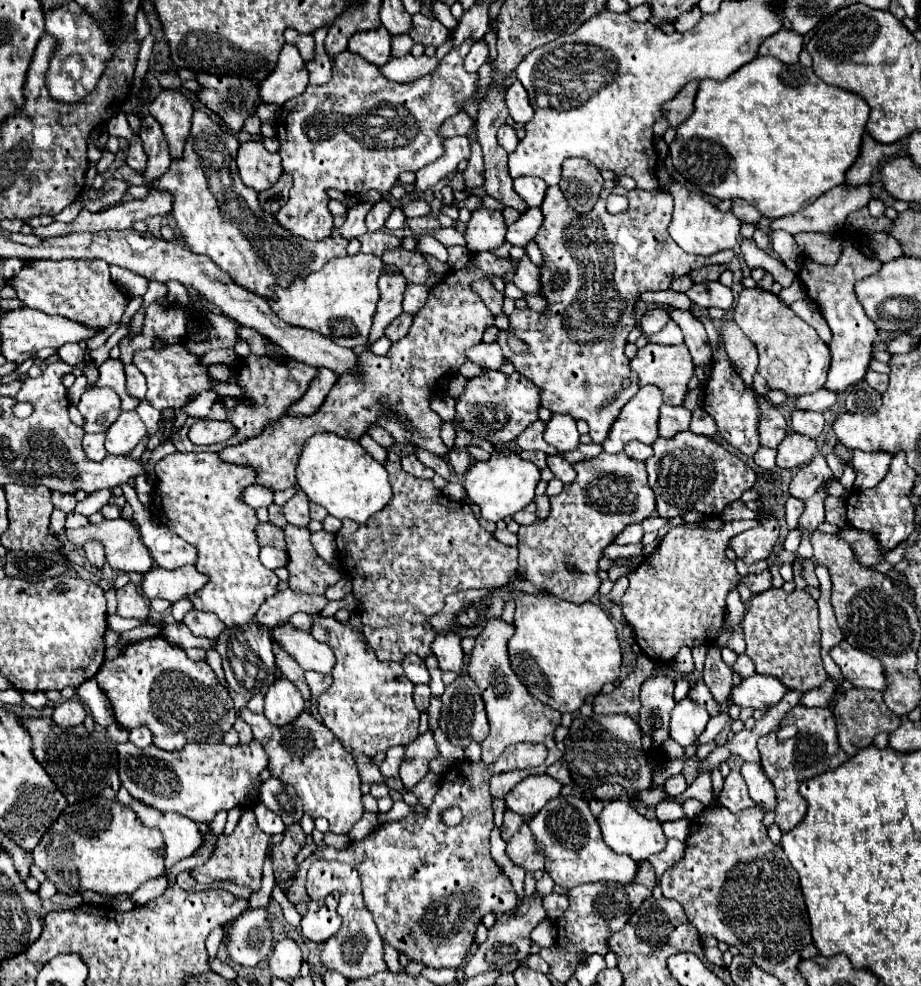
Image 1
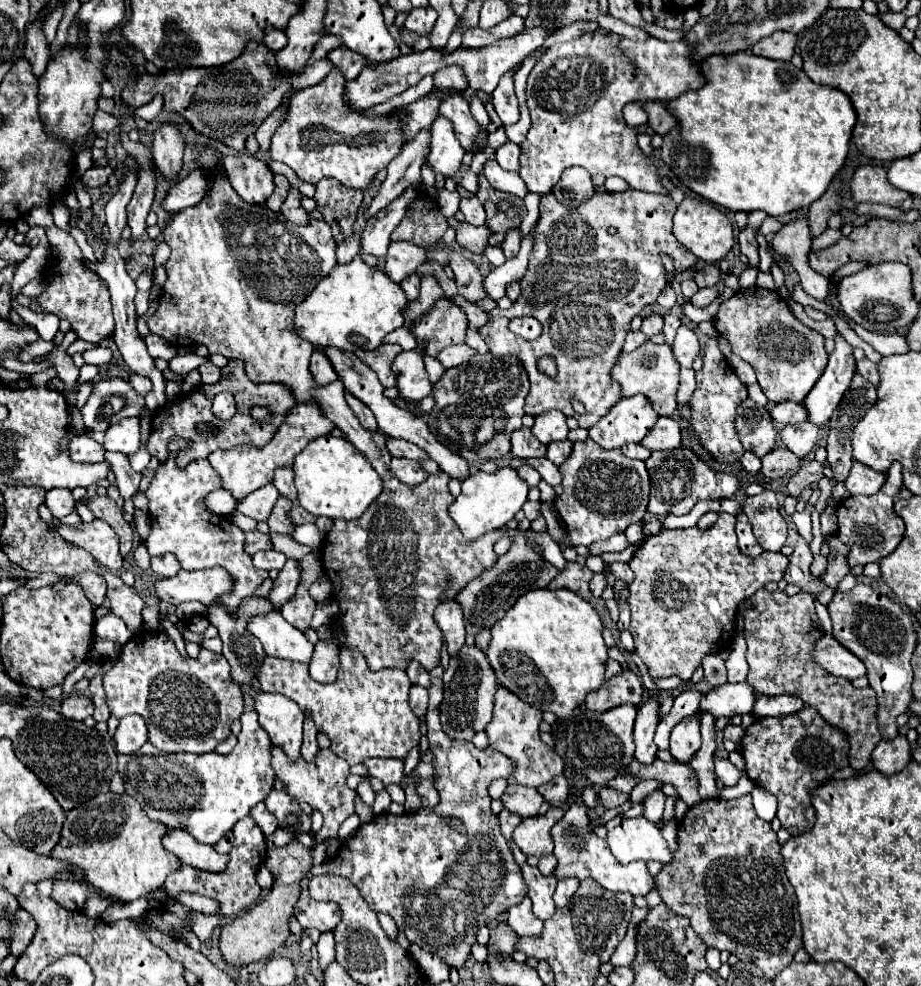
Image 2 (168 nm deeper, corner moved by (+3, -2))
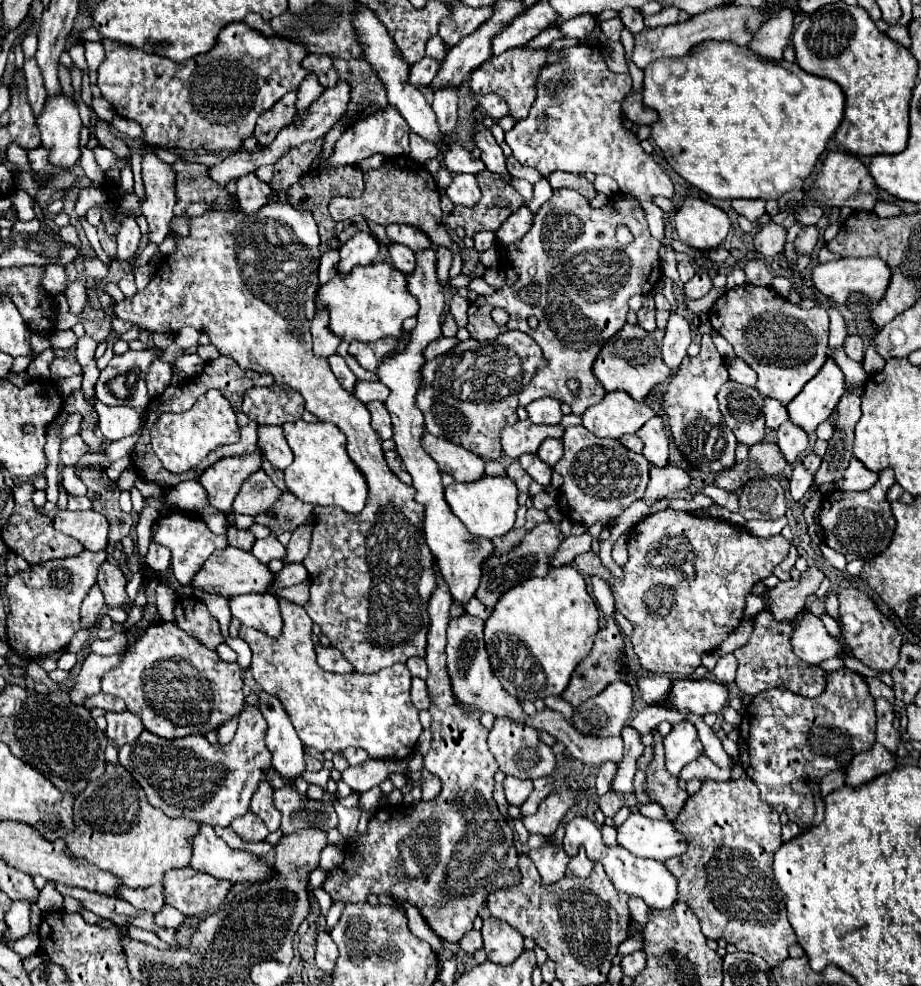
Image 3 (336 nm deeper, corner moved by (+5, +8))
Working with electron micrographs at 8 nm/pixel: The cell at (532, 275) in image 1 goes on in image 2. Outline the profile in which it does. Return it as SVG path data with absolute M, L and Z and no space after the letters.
M509 230L509 232L507 232L505 242L501 244L501 248L503 248L503 252L505 252L505 256L507 256L507 258L513 258L513 256L517 256L517 254L519 254L519 244L521 244L519 230Z

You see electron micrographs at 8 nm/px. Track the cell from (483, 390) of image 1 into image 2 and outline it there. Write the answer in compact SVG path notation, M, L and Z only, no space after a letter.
M475 354L467 364L447 370L433 386L435 408L429 412L427 424L433 434L461 458L469 462L495 460L509 454L511 446L507 436L521 428L527 394L527 372L517 358Z

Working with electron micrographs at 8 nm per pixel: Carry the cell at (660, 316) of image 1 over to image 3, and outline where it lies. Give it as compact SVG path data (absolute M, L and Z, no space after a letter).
M641 308L637 312L637 324L641 328L645 328L647 332L653 332L657 326L655 326L655 310L649 310L649 308Z

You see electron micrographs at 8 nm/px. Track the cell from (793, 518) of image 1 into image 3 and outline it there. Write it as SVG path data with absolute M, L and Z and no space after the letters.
M797 464L793 468L793 476L791 476L791 482L789 482L789 490L791 490L791 498L795 502L799 502L805 492L809 490L809 486L813 484L813 474L807 472L807 468L803 464Z

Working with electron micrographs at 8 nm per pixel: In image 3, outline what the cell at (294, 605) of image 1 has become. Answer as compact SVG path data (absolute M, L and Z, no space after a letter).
M313 520L303 522L291 536L291 542L287 546L287 556L285 562L301 562L307 552L309 552L309 544L311 544L311 532L313 532Z

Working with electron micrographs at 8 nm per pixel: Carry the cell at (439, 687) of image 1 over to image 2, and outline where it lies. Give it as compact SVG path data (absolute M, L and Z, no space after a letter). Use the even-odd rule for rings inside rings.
M437 666L429 674L431 686L425 722L429 746L435 754L433 780L439 784L441 792L439 804L403 816L393 816L389 812L379 814L373 822L359 826L357 832L343 842L333 860L329 858L321 866L309 870L307 878L301 882L303 890L295 906L295 918L301 928L333 931L342 918L340 907L332 901L319 904L311 900L307 894L307 880L311 874L321 872L343 874L355 882L361 896L375 912L385 912L395 920L397 928L405 932L411 944L439 956L449 968L459 970L471 954L479 926L497 920L511 906L519 904L527 894L527 886L499 830L497 816L491 814L491 798L487 794L487 786L493 778L505 778L513 772L513 760L493 748L477 750L473 742L455 742L441 730L439 706L443 698L443 668ZM441 816L461 818L467 832L459 834L449 830ZM457 908L463 908L463 916L457 916Z

